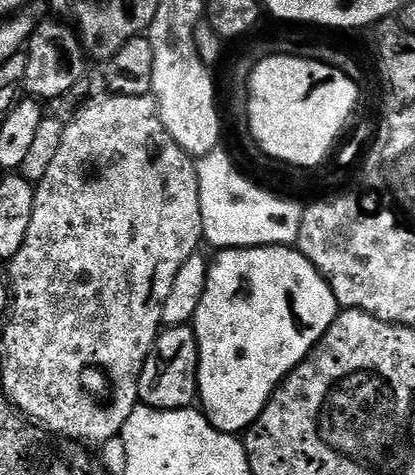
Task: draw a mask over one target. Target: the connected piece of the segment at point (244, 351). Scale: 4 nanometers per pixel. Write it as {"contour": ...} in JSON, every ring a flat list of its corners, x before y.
{"contour":[[284,244,272,246,260,246,259,248,224,248,217,253,218,261,213,261,210,275,207,277,207,287,202,296,200,306,196,310,192,327,198,336,198,355,200,357,200,400,206,403,205,415,209,416,211,424,221,432,242,434,245,428,253,429,262,419,262,412,270,405,270,399,282,386,282,381,317,348,321,340,326,337,328,329,334,327,338,319,340,305,334,297,334,289,330,287,330,281,320,271,319,265,314,264,299,249]]}

